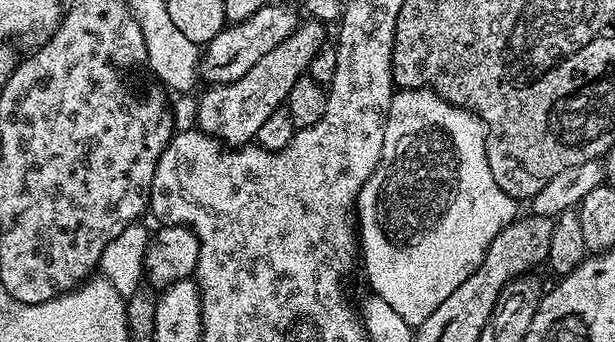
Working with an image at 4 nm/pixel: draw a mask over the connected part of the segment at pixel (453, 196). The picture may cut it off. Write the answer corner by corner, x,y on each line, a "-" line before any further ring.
431,88
399,89
390,102
390,110
384,127
382,158
378,162
374,174
370,174
366,186
362,186
356,199
358,252
362,257
362,264
364,260
364,272
368,275
371,291
388,302
411,326
419,326
426,318
430,318
430,314
434,314
434,310
438,310
438,306
442,306
442,302
446,302
446,298
450,298
450,294
454,294
454,290
458,290
458,286
462,286
462,282
466,282
466,278
470,278
470,274
474,274
474,270
478,270
490,242
494,242
496,235
507,224
517,219
517,201
513,200
511,196
507,196
502,190
502,186
498,186
498,182
494,182
494,174
490,174
490,166
484,149
484,134
484,123
478,119
475,112
446,102

